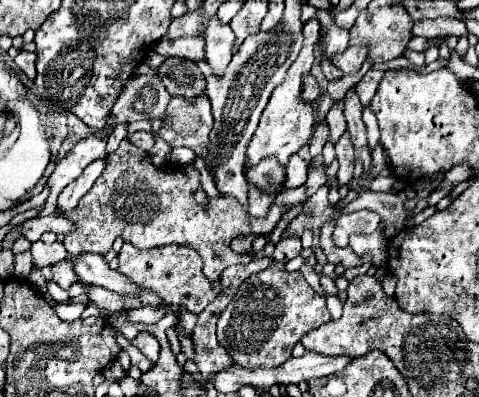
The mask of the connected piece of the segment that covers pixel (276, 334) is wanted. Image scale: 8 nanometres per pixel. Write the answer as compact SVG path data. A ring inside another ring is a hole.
M272 265L266 271L260 271L252 277L248 277L238 293L232 297L230 305L222 311L218 319L218 341L220 345L230 353L236 365L240 367L278 367L278 363L284 363L290 359L292 347L312 329L320 327L322 323L330 321L330 311L326 307L326 297L316 293L304 277L296 273L286 273L284 265Z

